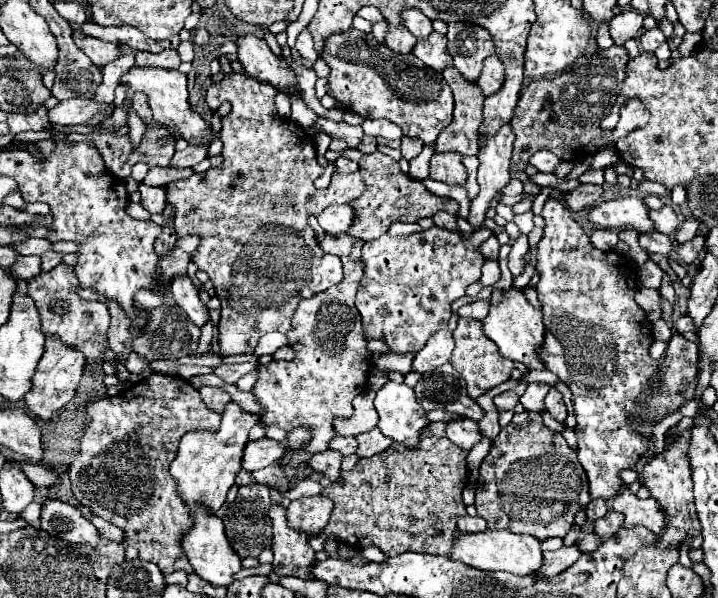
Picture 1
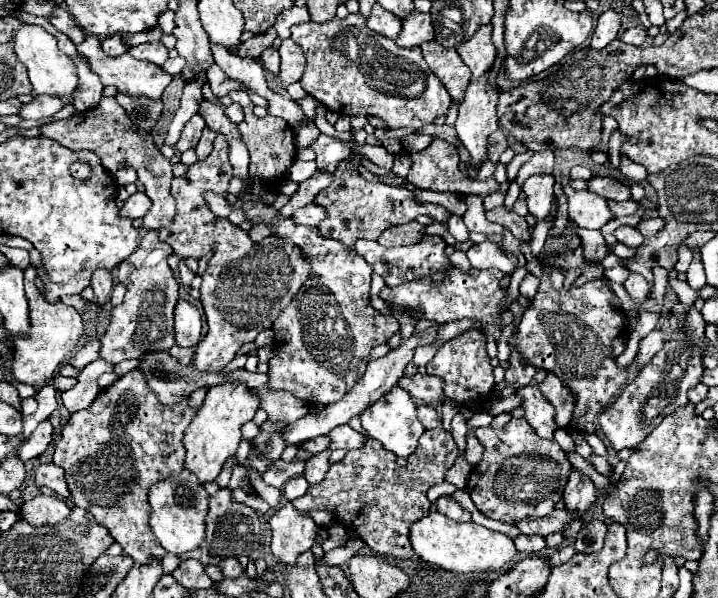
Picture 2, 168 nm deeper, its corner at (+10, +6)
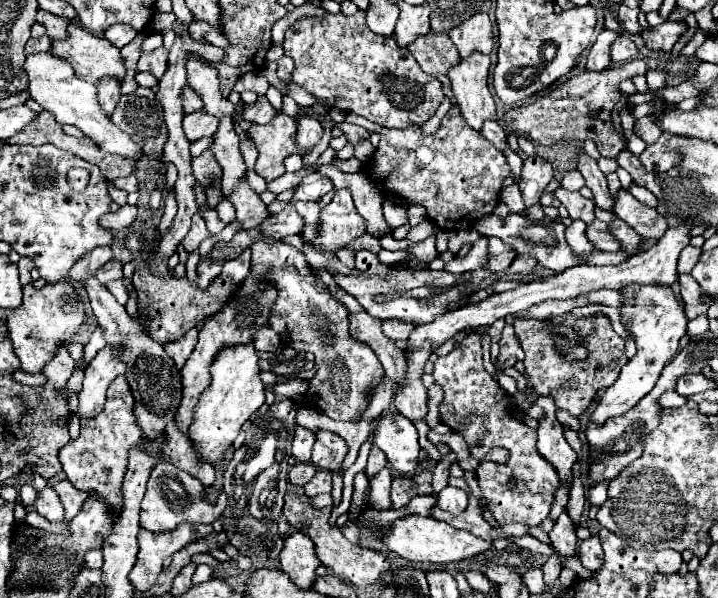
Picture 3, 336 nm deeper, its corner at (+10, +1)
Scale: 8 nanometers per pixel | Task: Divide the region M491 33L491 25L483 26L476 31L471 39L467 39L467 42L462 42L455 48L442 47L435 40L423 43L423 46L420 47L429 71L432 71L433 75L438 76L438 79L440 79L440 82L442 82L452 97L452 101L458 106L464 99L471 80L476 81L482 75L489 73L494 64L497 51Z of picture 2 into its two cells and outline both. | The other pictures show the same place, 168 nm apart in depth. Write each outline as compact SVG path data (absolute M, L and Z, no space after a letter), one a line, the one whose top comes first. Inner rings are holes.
M491 25L480 27L471 39L455 47L462 61L469 67L473 81L489 73L494 64L497 51L491 33Z
M432 40L423 43L420 49L429 71L438 76L452 97L452 101L459 106L471 82L471 71L462 61L456 48L445 48Z

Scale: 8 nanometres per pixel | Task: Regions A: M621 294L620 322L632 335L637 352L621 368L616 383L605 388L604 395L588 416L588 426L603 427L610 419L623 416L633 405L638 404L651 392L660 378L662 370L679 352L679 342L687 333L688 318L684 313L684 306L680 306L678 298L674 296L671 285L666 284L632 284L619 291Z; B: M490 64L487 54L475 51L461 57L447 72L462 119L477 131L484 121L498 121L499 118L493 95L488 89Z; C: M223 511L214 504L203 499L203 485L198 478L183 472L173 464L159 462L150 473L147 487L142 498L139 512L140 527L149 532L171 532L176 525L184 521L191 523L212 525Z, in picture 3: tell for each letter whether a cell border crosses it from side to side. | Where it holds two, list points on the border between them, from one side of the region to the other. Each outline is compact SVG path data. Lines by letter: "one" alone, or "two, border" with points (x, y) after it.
A: one
B: one
C: one

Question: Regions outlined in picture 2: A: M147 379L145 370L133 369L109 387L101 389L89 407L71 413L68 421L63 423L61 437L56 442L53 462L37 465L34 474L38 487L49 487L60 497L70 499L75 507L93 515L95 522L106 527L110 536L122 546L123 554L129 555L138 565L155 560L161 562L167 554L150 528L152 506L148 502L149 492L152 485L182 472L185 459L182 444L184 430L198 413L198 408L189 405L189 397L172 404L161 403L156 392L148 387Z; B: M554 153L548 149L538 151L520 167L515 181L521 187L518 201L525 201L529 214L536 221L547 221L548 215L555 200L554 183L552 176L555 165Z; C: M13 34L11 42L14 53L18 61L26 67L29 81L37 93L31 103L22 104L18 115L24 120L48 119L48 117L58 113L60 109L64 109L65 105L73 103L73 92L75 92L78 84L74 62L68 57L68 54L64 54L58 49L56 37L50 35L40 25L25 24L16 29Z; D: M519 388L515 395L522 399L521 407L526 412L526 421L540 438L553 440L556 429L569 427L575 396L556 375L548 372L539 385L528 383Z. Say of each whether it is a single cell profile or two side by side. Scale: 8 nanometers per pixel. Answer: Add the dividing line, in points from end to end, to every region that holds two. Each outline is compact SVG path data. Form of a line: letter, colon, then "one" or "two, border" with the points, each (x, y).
A: two, border (53, 461), (64, 471), (70, 498)
B: two, border (551, 174), (535, 173), (523, 183), (522, 190), (526, 195), (525, 201)
C: two, border (37, 94), (56, 94), (65, 104)
D: two, border (539, 385), (540, 394), (553, 407), (555, 423), (559, 427)

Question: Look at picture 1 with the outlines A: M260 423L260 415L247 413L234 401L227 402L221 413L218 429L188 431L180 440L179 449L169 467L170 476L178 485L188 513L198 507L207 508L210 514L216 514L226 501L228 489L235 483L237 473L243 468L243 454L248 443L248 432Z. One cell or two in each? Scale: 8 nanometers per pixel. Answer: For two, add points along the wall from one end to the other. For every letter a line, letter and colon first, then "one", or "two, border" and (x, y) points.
A: one

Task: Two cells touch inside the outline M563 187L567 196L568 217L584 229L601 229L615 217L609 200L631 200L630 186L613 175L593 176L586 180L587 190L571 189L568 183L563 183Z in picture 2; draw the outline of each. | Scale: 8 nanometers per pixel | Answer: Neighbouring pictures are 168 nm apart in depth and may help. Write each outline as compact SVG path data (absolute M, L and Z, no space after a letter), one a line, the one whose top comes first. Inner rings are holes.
M613 175L593 176L586 180L587 191L616 202L631 200L630 186Z
M563 183L563 187L567 196L568 217L578 227L598 230L615 217L615 212L609 206L609 199L587 190L571 189L568 183Z

